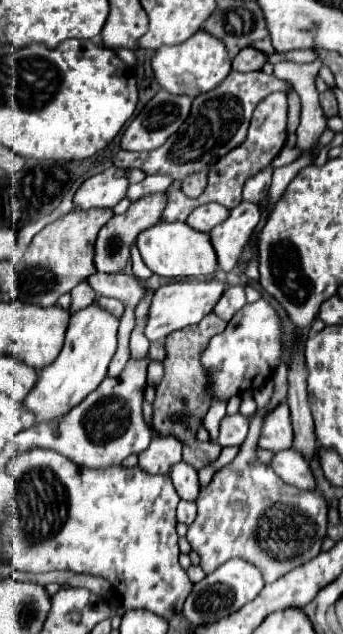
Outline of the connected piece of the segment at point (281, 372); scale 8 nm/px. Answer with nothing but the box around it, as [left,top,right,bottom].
[265,362,287,410]

